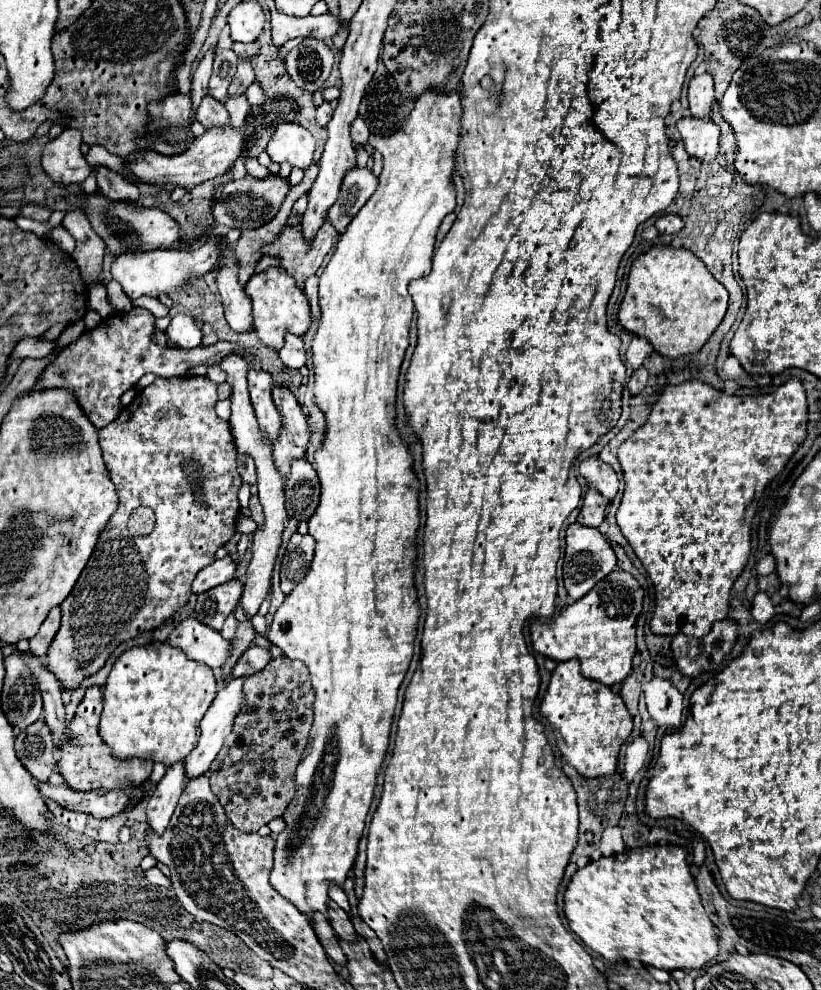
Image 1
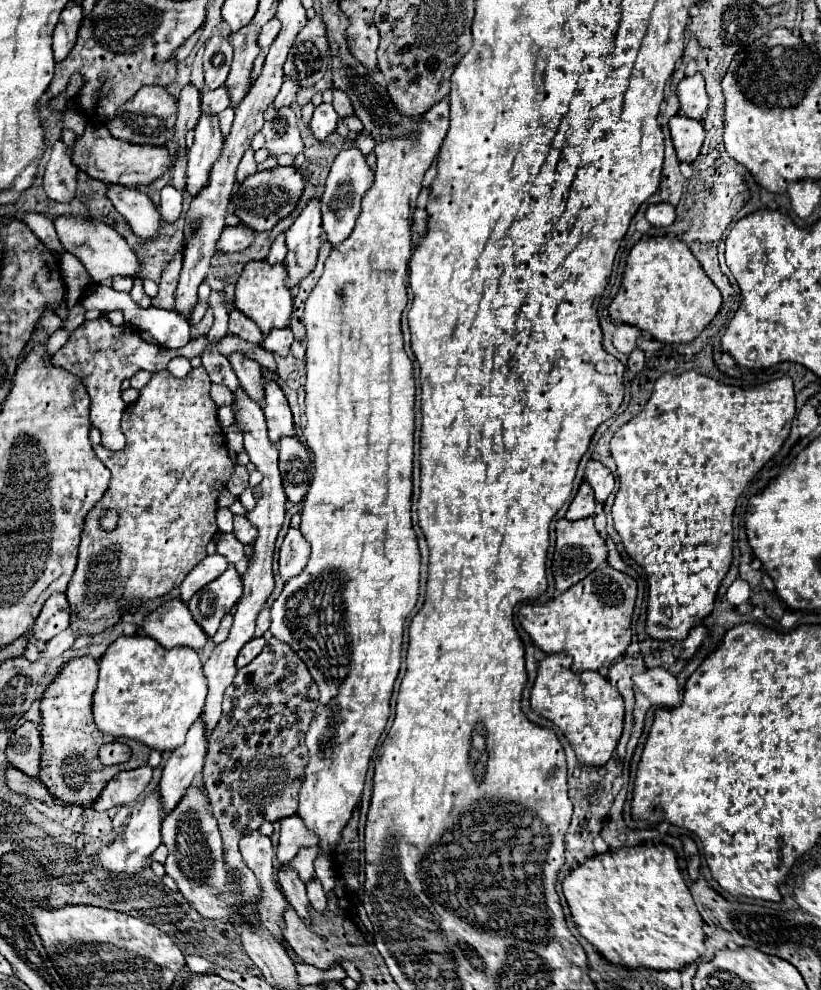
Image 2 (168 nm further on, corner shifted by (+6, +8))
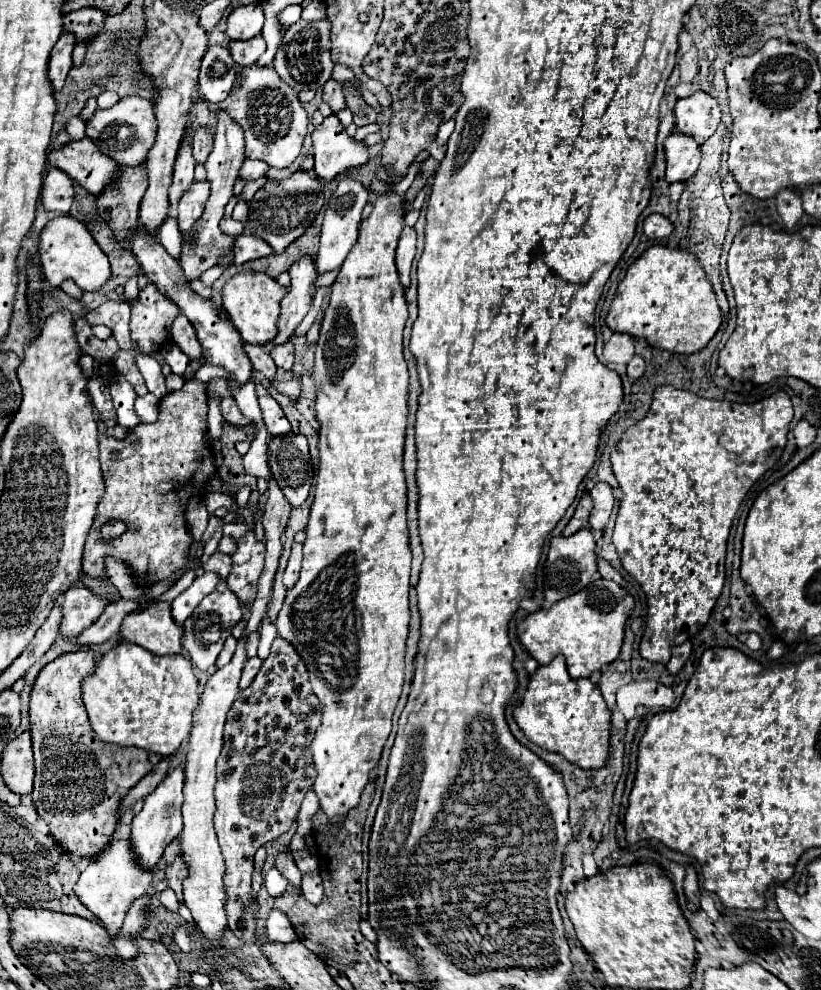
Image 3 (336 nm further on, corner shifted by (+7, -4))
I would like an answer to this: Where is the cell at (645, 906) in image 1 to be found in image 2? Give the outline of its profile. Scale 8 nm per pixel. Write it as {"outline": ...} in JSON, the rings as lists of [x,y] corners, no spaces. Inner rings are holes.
{"outline":[[[636,845],[594,855],[586,859],[584,865],[570,871],[562,883],[562,889],[580,935],[590,941],[608,963],[630,969],[646,967],[656,971],[682,971],[706,951],[706,935],[702,931],[704,921],[680,875],[676,855],[668,845]]]}

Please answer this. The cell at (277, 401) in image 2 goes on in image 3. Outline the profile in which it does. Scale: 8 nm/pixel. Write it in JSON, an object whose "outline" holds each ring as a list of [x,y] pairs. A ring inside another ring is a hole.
{"outline":[[[257,385],[257,397],[259,397],[259,407],[261,407],[269,435],[271,437],[287,435],[291,431],[291,425],[283,413],[283,409],[279,407],[279,403],[269,395],[269,391],[263,385]]]}

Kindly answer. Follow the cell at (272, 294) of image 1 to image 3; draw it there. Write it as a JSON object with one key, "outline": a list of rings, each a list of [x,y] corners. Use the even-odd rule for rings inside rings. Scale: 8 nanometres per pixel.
{"outline":[[[243,271],[225,283],[223,309],[229,313],[229,319],[241,333],[243,341],[253,345],[267,345],[277,335],[281,297],[285,297],[285,287],[279,285],[273,277],[255,271]]]}

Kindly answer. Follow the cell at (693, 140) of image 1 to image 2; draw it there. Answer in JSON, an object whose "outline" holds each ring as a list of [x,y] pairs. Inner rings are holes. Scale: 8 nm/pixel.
{"outline":[[[674,115],[668,123],[670,127],[670,135],[672,135],[672,143],[676,149],[676,157],[680,161],[692,163],[702,147],[704,141],[704,127],[700,121],[688,119],[684,115]]]}

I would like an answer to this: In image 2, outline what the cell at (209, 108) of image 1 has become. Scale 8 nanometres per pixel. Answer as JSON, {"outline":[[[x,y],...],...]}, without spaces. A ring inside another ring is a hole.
{"outline":[[[202,115],[196,125],[196,139],[188,151],[188,167],[186,167],[186,191],[190,197],[196,197],[200,189],[210,181],[210,165],[218,161],[218,153],[222,153],[222,135],[218,129],[216,115]]]}

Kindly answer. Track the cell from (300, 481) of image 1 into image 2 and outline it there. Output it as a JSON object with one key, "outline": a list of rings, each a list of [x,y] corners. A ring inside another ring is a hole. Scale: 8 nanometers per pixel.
{"outline":[[[282,437],[280,443],[280,473],[288,501],[298,505],[312,481],[312,461],[306,447],[296,437]]]}

